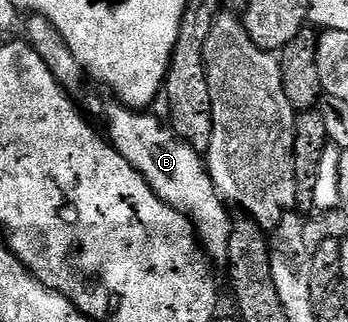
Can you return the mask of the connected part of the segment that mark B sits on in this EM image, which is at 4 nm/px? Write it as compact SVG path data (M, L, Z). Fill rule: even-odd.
M109 97L101 107L101 115L109 126L107 138L113 148L140 173L164 203L183 212L192 221L197 229L197 238L210 260L217 265L228 264L227 245L231 245L235 219L229 216L230 208L213 184L202 152L196 151L185 139L180 139L164 118L156 119L149 114L153 113L126 107L115 97Z

